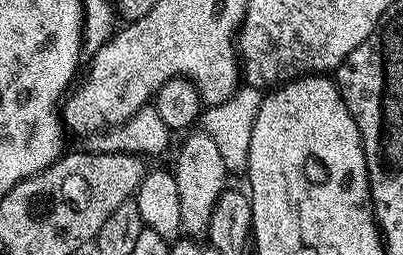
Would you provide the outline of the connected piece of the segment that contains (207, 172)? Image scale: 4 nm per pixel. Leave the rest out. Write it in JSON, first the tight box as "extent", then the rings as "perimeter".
{"extent":[172,129,228,237],"perimeter":[[[194,129],[186,136],[188,137],[183,141],[182,148],[178,151],[178,160],[172,166],[172,172],[179,194],[182,231],[187,236],[198,237],[205,232],[212,215],[212,209],[216,205],[220,193],[227,190],[226,178],[228,178],[228,172],[224,159],[220,155],[219,147],[216,146],[214,140],[206,131]]]}

